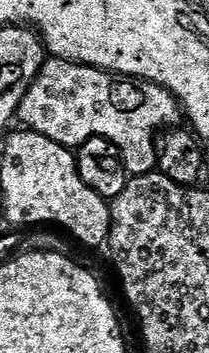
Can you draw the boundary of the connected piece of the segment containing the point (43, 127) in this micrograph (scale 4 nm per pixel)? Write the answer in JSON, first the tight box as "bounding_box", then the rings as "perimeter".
{"bounding_box":[17,57,181,176],"perimeter":[[[48,57],[41,72],[33,80],[25,100],[21,100],[17,118],[26,129],[37,132],[41,136],[49,136],[49,140],[68,148],[81,147],[91,138],[109,140],[117,144],[125,160],[128,175],[138,176],[150,174],[156,169],[159,161],[157,139],[161,132],[180,125],[179,114],[181,118],[178,98],[164,86],[132,80],[127,76],[116,76],[108,71],[98,70],[96,66],[86,66],[84,62],[70,62],[64,58]]]}

